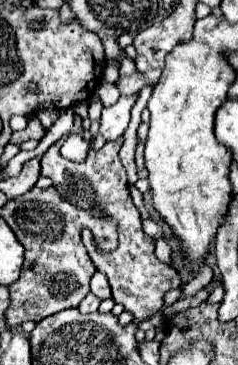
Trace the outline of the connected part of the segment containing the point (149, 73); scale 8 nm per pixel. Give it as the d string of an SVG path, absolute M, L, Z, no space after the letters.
M146 70L146 72L136 72L128 78L120 78L116 82L118 90L122 96L134 96L138 94L144 86L154 86L160 80L160 70Z

